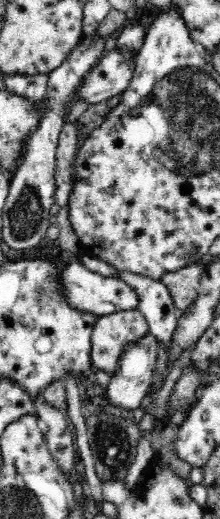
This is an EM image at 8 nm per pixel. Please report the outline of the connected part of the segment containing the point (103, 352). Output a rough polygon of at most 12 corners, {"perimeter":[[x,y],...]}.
{"perimeter":[[136,308],[97,316],[93,369],[113,376],[122,350],[145,334]]}

